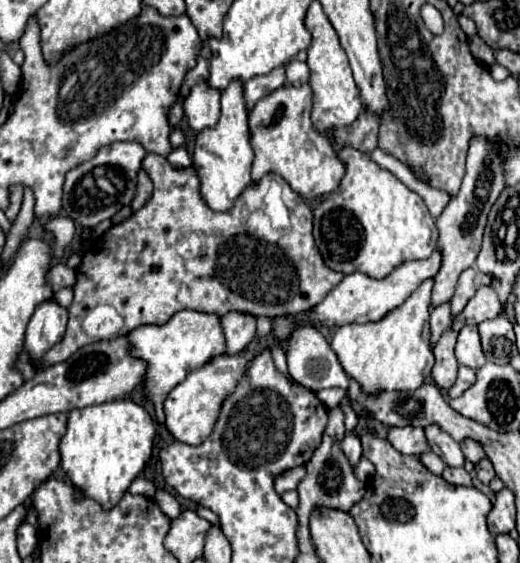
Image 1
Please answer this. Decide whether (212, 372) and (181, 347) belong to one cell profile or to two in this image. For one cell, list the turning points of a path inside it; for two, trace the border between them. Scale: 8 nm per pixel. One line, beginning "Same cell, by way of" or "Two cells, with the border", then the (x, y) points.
Two cells, with the border (166, 424), (164, 403), (167, 395), (179, 383), (182, 383), (191, 371), (203, 368), (215, 357), (225, 354)

